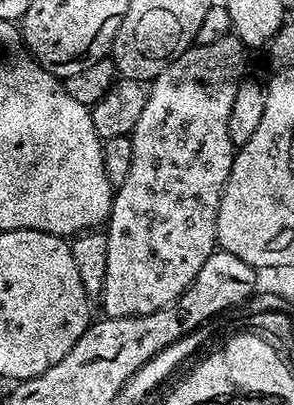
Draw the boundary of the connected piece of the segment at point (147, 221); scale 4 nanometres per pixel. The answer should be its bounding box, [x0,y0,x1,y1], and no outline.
[103,33,247,319]

